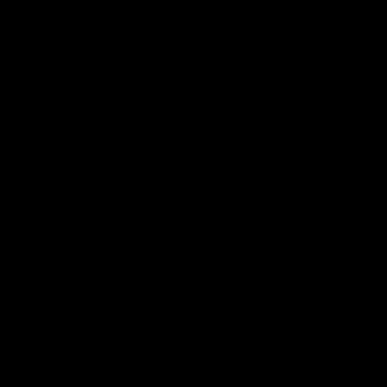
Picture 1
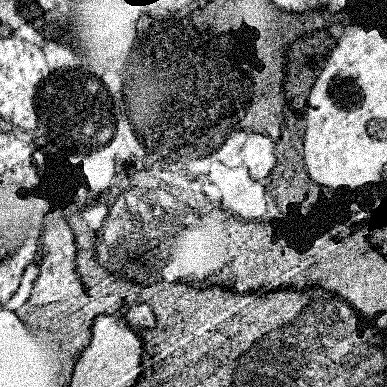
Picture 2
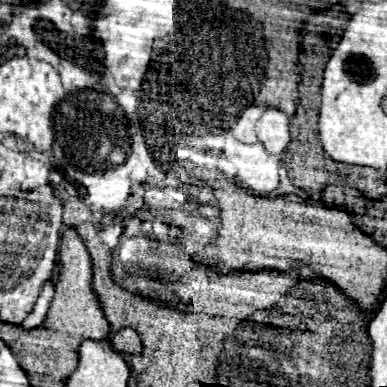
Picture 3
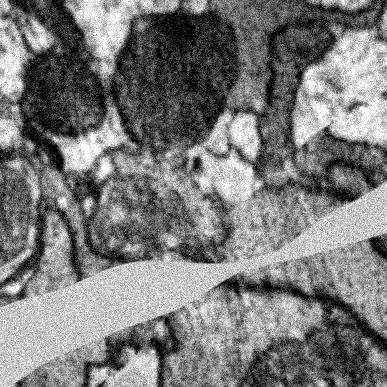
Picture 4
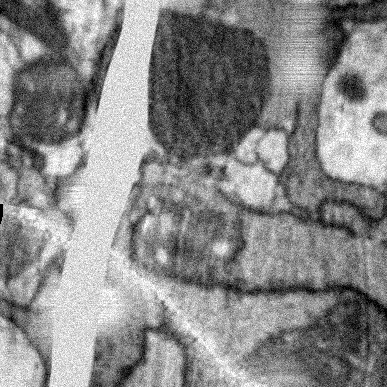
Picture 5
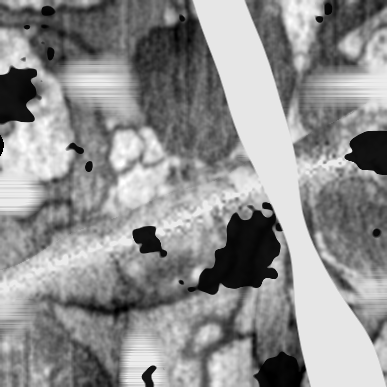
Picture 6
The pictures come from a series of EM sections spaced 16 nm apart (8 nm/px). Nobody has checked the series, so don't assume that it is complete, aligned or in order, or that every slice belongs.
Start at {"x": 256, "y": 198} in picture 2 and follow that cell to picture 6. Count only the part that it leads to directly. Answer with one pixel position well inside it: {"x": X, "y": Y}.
{"x": 136, "y": 188}

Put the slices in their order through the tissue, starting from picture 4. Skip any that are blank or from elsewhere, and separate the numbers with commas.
4, 6, 5, 3, 2

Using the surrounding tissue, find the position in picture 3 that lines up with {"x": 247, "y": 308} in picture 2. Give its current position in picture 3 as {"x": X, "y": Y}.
{"x": 232, "y": 289}

